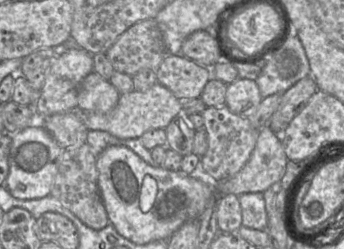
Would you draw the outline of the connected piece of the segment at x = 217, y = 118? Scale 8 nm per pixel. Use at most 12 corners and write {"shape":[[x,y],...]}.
{"shape":[[225,105],[201,115],[208,148],[190,176],[219,184],[243,168],[259,131]]}

